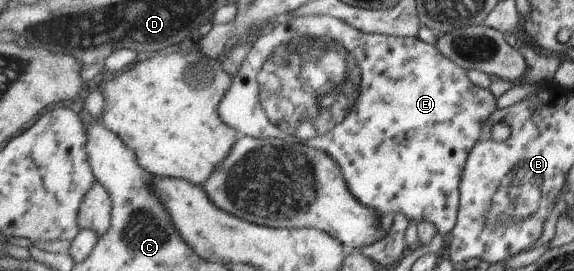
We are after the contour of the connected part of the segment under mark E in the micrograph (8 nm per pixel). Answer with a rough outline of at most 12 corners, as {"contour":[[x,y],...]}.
{"contour":[[331,16],[254,39],[220,105],[443,238],[488,88]]}

